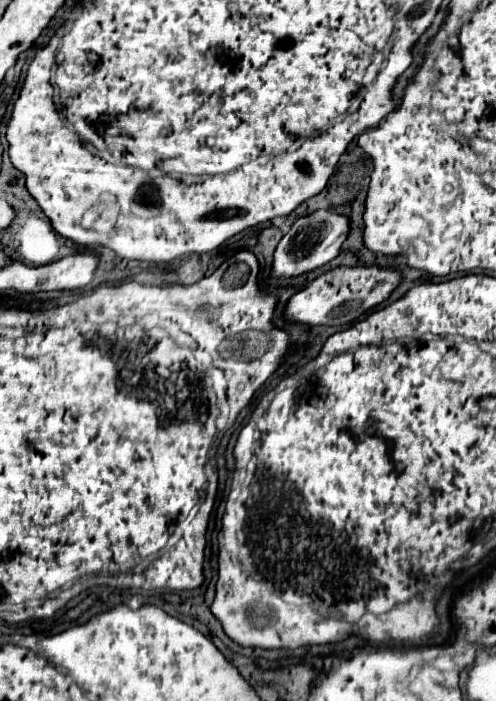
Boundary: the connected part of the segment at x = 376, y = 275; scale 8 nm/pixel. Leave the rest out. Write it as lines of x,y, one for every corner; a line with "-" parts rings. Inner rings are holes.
338,266
316,280
312,280
304,290
296,292
286,308
284,308
284,322
286,324
306,324
306,326
344,326
362,314
366,314
370,308
384,302
390,292
400,284
400,272
394,270
380,270
376,266
372,268
350,268
350,266

